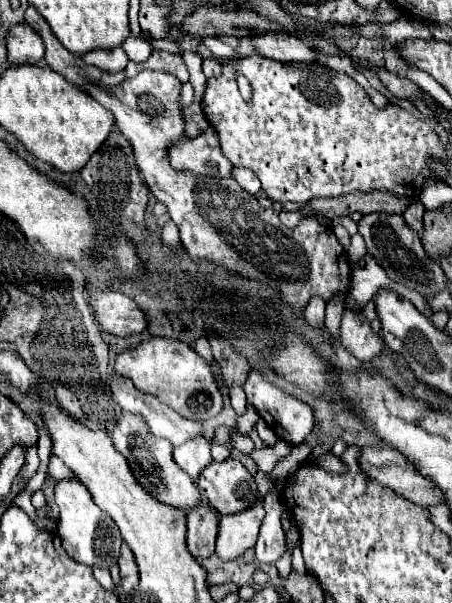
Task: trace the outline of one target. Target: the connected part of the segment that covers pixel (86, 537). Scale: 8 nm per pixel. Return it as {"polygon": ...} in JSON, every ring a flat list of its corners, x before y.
{"polygon":[[61,479,55,485,55,503,59,507,57,533,63,541,67,555,71,559,75,559,77,563,91,565,91,567,97,565,97,567,109,569,111,565,115,565,117,555,119,555,119,547,121,547,119,529,113,523,113,519,109,519,109,515,93,503,87,487,77,479]]}

